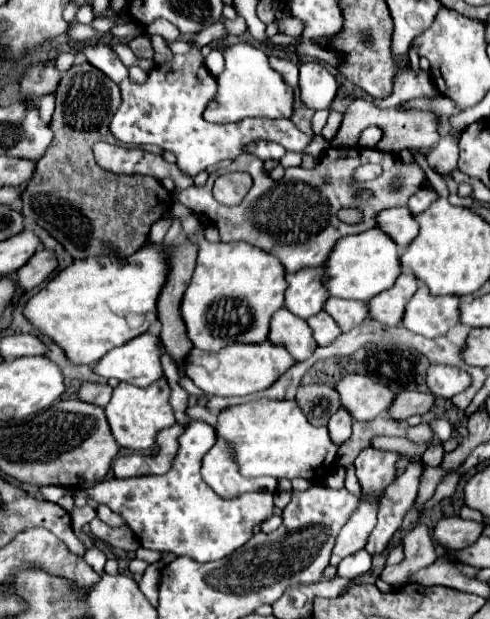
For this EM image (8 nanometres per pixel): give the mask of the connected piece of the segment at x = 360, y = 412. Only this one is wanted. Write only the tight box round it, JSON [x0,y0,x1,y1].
[335,374,395,420]

